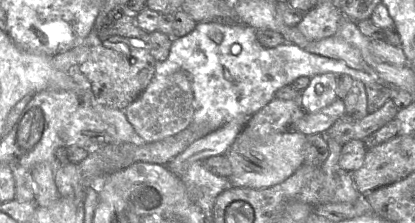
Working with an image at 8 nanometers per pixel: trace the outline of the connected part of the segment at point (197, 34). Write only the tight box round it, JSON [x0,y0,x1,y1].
[155,23,381,138]

